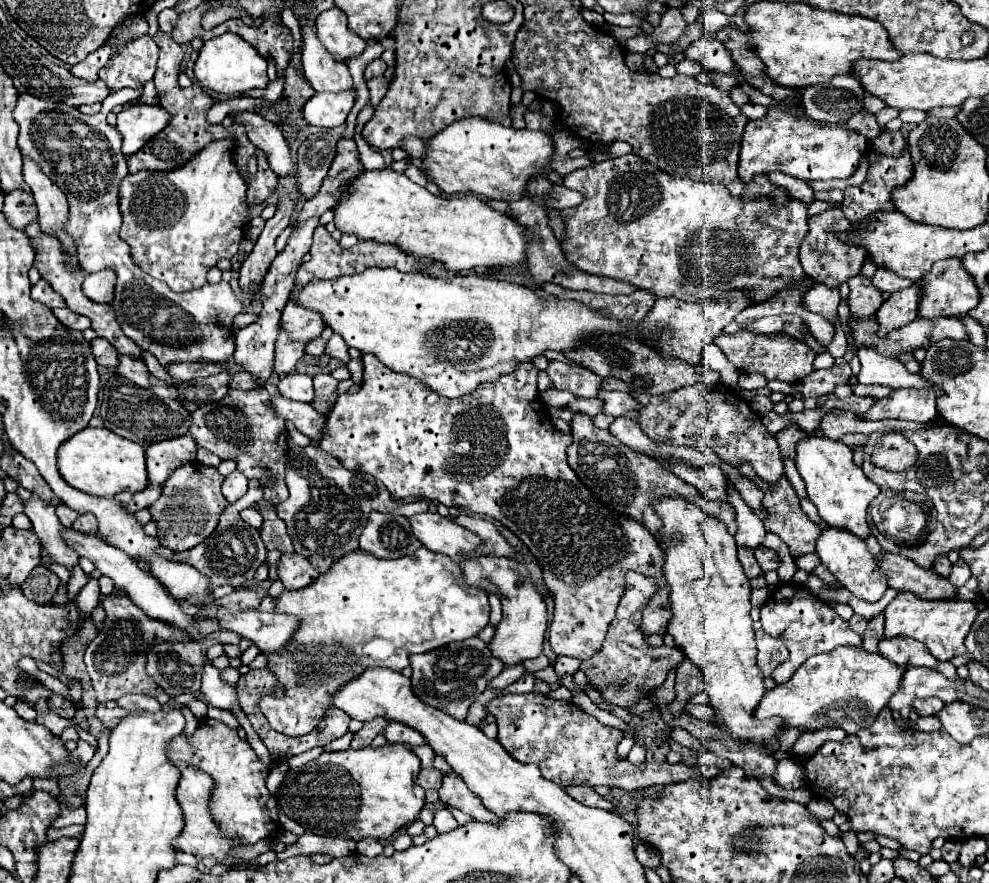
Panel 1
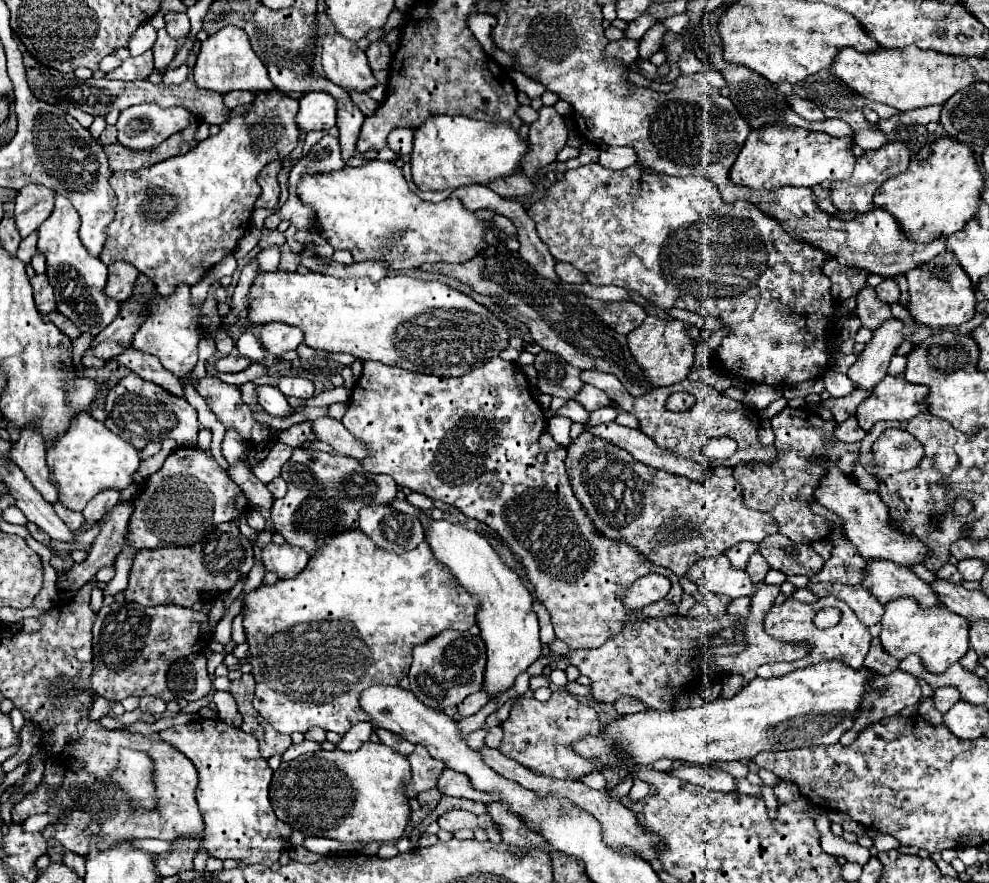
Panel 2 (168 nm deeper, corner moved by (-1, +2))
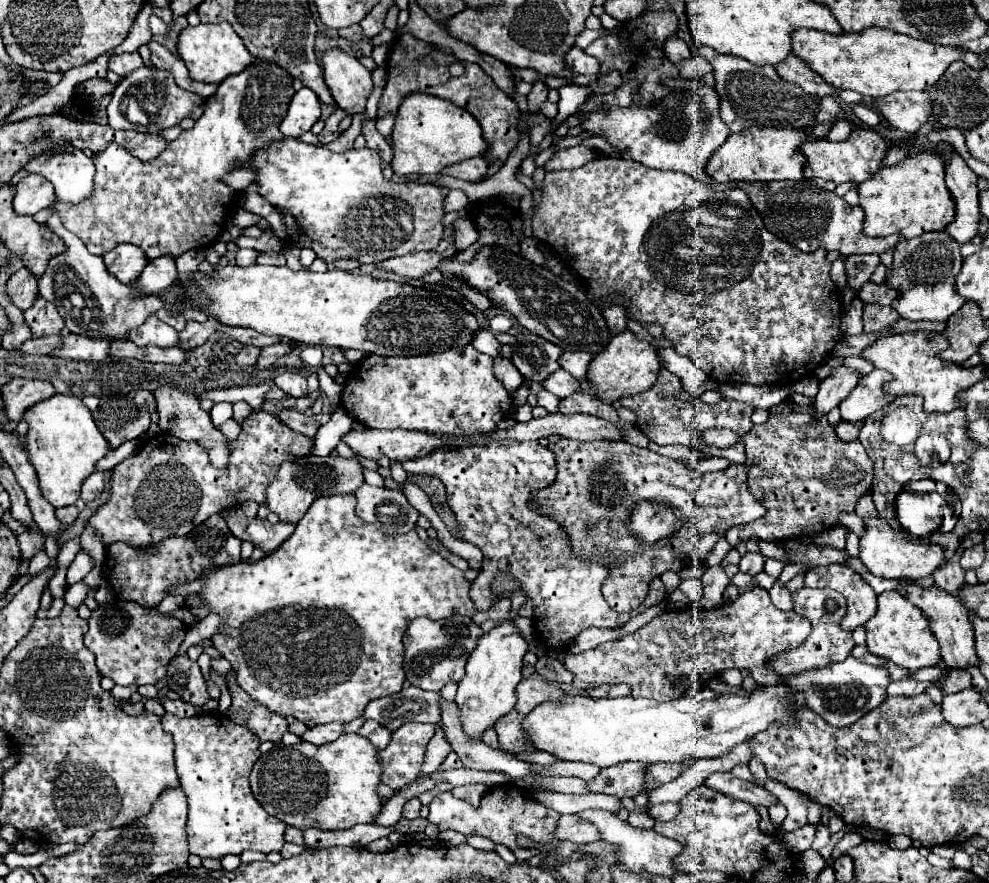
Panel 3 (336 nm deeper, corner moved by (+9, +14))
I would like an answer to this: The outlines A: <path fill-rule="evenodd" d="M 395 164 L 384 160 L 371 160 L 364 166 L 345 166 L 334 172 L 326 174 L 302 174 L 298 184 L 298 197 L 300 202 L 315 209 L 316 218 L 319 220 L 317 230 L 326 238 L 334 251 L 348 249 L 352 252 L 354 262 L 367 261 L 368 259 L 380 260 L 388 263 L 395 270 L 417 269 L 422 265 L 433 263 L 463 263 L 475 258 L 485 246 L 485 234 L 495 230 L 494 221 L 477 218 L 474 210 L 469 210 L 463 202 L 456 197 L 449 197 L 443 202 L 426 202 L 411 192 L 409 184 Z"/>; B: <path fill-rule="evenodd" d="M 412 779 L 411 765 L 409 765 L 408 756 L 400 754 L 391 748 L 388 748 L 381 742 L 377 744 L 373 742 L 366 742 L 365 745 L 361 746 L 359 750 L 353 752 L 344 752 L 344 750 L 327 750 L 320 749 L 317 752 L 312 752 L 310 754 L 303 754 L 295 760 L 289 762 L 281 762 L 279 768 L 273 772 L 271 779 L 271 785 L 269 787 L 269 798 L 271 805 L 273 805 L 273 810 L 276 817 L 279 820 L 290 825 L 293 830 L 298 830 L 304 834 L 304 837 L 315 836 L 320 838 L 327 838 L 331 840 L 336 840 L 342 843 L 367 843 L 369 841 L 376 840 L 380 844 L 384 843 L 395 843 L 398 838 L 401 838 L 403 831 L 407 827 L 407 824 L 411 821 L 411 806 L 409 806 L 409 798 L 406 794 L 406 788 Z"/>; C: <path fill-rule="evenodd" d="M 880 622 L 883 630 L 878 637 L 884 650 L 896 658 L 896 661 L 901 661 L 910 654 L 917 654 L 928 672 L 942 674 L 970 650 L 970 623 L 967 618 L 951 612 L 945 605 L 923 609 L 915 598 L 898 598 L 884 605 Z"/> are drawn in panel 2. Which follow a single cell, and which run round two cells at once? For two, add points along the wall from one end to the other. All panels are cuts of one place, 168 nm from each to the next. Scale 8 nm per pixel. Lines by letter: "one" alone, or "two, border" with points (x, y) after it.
A: one
B: one
C: one

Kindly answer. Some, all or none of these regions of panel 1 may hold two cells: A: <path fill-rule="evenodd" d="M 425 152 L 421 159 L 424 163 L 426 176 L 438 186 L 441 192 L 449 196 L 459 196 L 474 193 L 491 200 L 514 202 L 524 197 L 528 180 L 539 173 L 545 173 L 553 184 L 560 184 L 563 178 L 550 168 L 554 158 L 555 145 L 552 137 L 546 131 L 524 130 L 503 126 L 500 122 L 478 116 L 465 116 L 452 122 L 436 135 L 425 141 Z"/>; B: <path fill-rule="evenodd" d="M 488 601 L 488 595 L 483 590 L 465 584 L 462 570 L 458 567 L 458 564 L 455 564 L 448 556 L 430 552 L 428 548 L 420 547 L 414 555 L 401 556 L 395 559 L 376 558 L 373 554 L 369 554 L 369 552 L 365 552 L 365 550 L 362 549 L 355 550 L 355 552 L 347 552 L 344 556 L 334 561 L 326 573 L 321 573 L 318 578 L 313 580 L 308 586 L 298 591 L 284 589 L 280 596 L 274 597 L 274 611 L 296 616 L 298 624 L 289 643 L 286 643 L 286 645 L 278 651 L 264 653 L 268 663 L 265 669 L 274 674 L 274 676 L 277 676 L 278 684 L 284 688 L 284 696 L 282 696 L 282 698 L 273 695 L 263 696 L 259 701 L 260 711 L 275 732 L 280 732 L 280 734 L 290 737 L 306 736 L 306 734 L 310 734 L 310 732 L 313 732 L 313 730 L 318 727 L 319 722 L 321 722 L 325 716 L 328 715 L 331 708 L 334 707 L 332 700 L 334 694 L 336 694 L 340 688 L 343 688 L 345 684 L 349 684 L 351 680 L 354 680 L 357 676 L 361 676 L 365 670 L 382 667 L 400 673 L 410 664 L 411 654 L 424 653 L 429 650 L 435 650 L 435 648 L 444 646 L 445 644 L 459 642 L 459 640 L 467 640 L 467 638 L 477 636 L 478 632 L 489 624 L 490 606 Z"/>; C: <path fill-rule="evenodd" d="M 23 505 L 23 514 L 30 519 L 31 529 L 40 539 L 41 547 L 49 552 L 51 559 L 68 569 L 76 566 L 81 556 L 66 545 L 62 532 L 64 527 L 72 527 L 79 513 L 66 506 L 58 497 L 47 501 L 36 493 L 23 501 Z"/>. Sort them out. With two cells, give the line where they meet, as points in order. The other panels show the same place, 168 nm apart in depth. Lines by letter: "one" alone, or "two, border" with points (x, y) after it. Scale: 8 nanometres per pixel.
A: one
B: one
C: two, border (61, 503), (54, 510), (57, 519), (65, 526)

